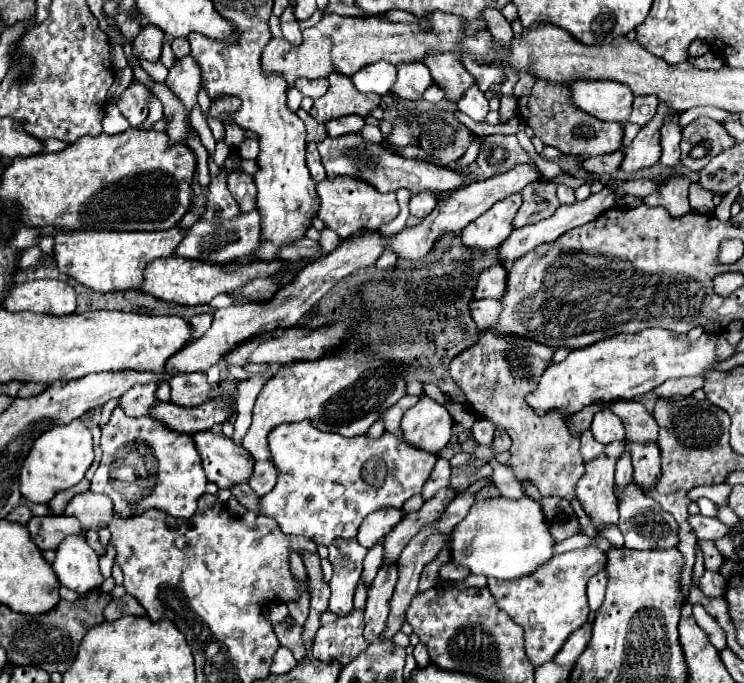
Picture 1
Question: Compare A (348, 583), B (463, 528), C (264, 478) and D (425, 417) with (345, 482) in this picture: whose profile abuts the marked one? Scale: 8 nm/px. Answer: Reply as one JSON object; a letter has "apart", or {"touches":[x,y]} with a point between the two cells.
{"A":{"touches":[341,538]},"B":"apart","C":{"touches":[275,480]},"D":{"touches":[420,449]}}

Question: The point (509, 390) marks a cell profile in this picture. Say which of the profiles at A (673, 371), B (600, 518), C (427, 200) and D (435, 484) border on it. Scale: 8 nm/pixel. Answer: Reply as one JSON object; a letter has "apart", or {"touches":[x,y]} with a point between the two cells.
{"A":{"touches":[533,391]},"B":{"touches":[578,479]},"C":"apart","D":"apart"}

